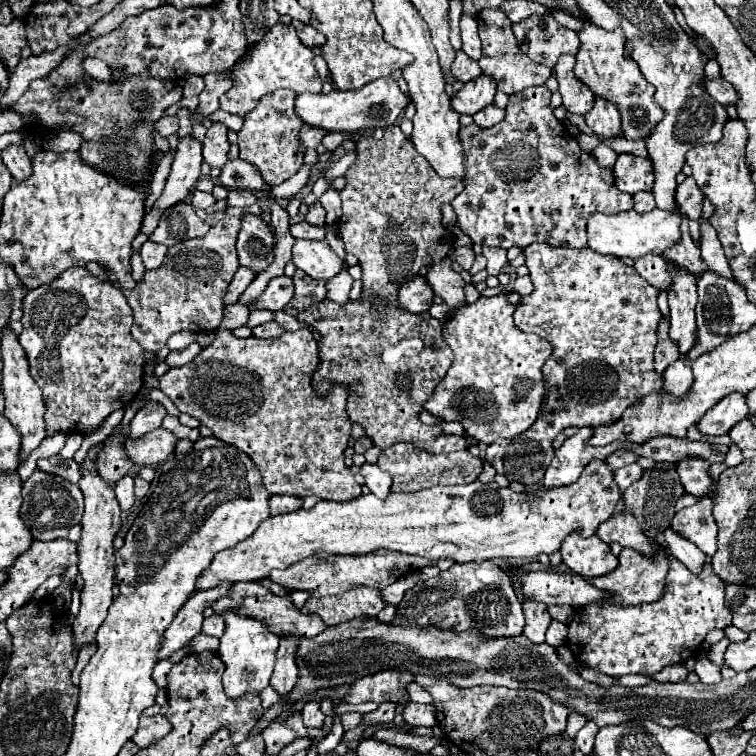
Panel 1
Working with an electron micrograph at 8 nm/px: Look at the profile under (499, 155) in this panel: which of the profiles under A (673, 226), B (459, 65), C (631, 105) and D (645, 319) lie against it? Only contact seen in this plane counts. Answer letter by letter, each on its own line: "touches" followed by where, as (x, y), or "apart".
A: touches (602, 213)
B: apart
C: apart
D: touches (554, 246)

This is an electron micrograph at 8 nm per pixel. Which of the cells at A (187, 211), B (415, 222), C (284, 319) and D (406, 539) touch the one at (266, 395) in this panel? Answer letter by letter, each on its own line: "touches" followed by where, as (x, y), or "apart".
A: apart
B: touches (331, 387)
C: touches (293, 331)
D: touches (340, 501)

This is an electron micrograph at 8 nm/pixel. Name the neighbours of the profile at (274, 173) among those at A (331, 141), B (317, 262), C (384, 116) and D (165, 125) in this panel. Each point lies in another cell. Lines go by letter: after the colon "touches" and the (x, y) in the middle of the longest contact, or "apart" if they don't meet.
A: apart
B: apart
C: touches (296, 110)
D: apart

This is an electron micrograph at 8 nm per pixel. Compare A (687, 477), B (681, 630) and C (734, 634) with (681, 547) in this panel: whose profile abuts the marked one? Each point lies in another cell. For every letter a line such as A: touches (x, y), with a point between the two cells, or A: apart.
A: apart
B: touches (685, 565)
C: apart

